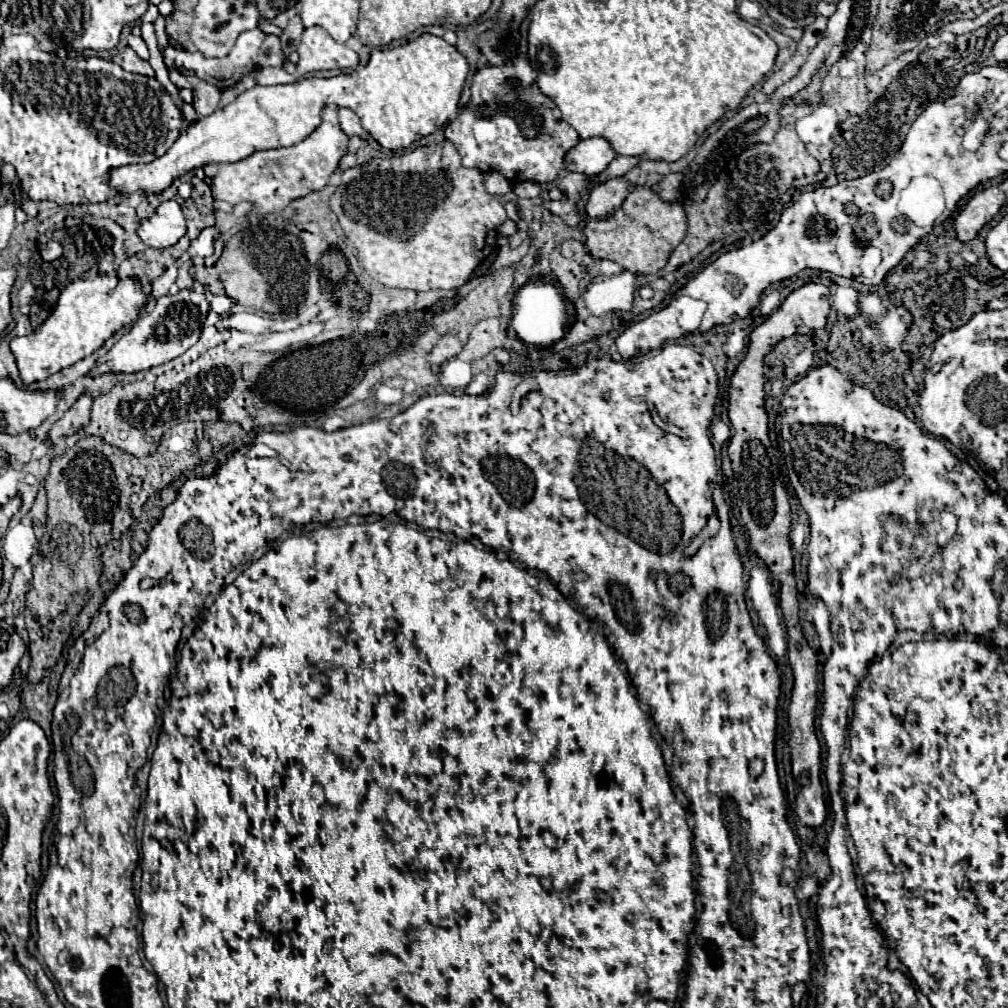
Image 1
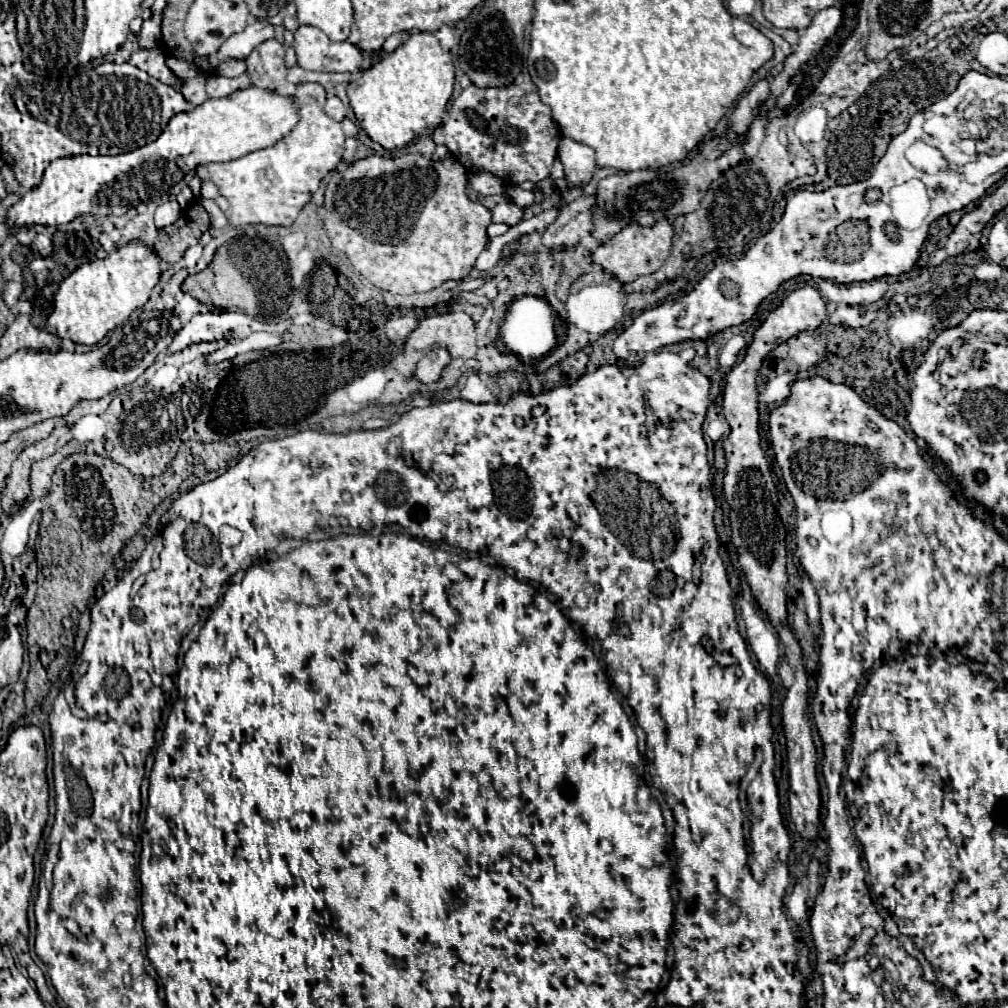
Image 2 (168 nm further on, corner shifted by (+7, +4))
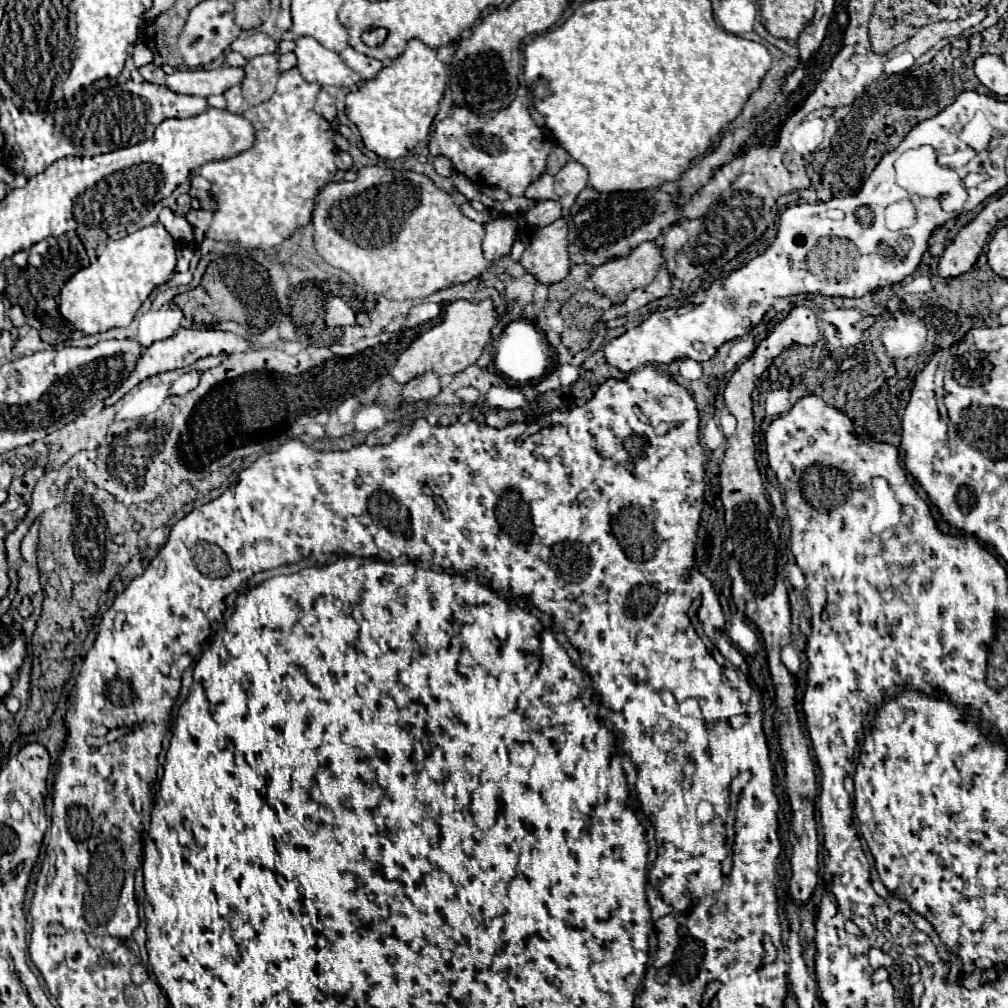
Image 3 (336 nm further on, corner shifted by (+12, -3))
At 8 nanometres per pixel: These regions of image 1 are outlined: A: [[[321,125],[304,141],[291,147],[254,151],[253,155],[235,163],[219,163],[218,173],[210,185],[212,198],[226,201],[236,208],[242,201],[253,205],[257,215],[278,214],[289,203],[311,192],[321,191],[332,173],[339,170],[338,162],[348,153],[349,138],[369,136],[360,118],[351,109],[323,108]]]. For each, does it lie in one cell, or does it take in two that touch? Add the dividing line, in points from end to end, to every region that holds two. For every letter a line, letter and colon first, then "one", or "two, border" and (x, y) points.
A: two, border (336, 109), (339, 126), (349, 137)

